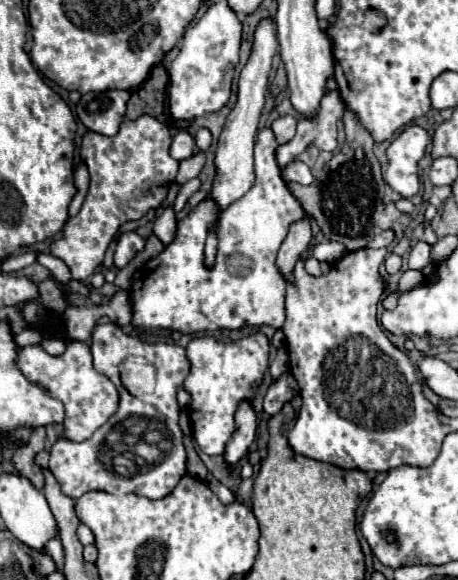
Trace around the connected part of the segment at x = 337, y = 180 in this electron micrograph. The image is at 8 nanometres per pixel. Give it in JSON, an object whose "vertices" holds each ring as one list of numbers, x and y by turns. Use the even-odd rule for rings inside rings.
{"vertices":[[347,107,343,121,347,131,347,143,343,145,341,153,333,155,333,159,323,167,323,171,315,181,311,169,301,161,293,161,285,165,283,177,285,181,297,181,297,183,289,183,289,189,299,199,305,213,317,221,323,235,329,241,345,245,345,249,349,251,357,251,365,247,373,237,373,211,377,205,377,193,381,191,379,189,381,165,373,155,373,143,375,143,373,135,361,125,357,115]]}

